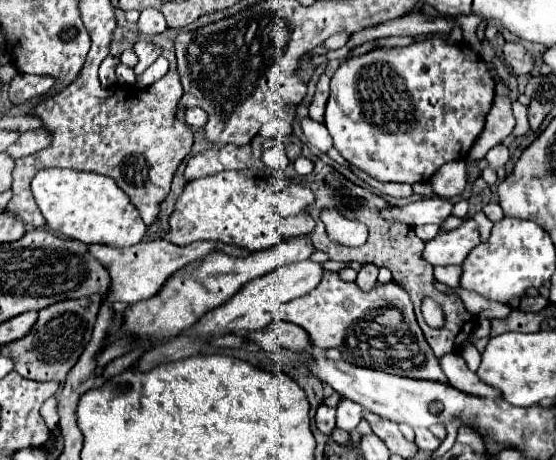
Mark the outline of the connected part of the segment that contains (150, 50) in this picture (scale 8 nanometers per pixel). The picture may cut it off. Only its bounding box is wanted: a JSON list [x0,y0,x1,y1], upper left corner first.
[133,40,161,76]

